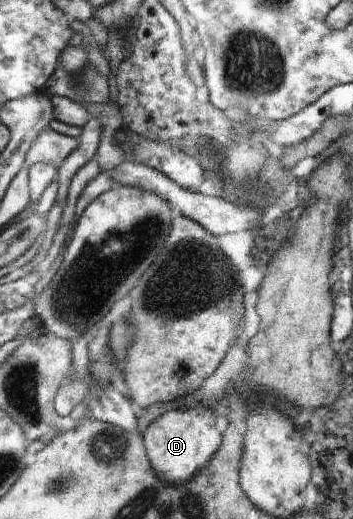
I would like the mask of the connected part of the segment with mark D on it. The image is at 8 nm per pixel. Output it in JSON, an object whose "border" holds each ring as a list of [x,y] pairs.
{"border":[[[203,404],[191,409],[175,408],[153,420],[145,430],[146,448],[157,474],[163,473],[171,485],[177,486],[193,479],[210,463],[219,445],[222,445],[221,433],[213,423],[213,413],[207,411]]]}

